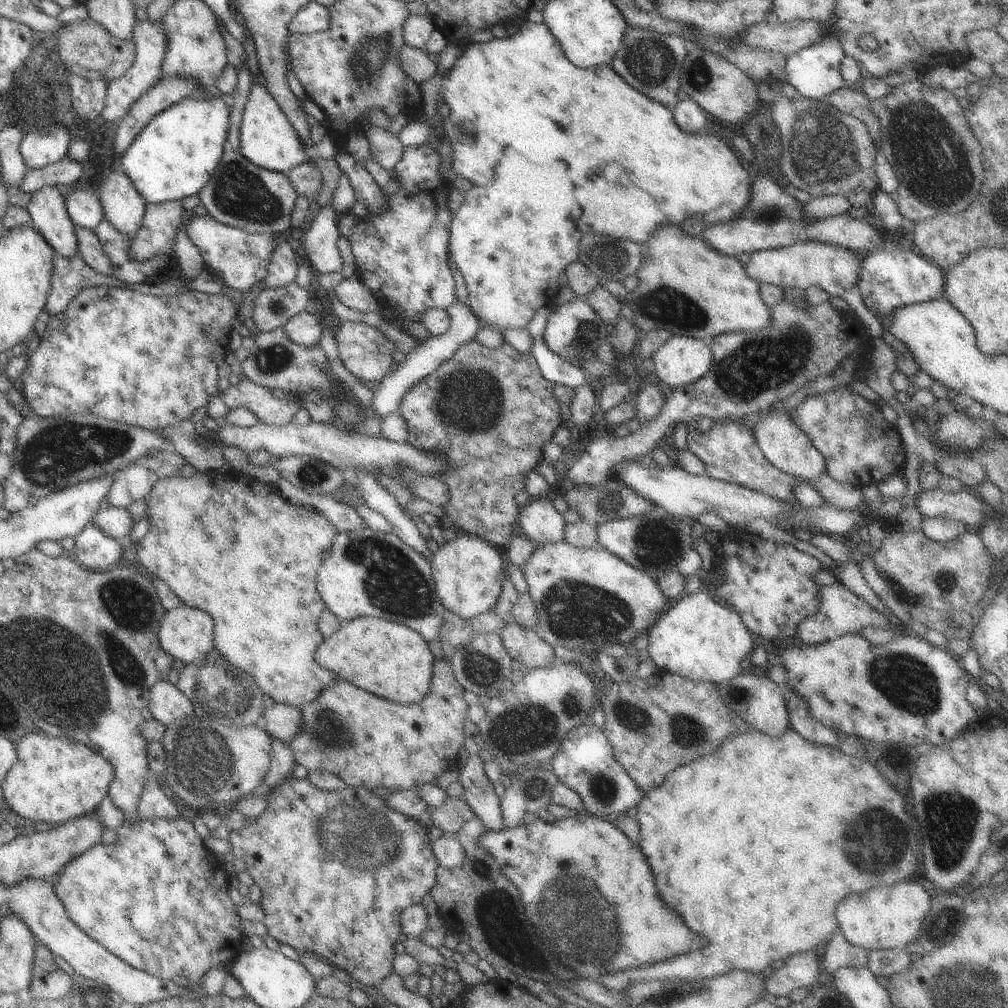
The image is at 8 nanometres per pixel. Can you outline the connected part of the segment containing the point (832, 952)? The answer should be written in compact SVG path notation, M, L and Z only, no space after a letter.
M837 928L826 945L826 951L823 955L823 964L826 968L824 970L832 975L842 966L850 966L850 968L856 968L856 966L866 967L868 952L869 950L866 950L866 948L850 944L844 938L842 931Z

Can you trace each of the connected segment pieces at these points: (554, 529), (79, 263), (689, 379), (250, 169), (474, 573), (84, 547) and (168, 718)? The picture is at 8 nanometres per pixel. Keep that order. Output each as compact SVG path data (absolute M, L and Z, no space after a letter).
M550 494L540 499L533 498L524 508L520 508L517 529L542 546L564 540L566 524L564 516L553 504L553 494Z
M80 255L74 258L62 256L54 259L54 271L52 275L52 288L48 294L46 310L51 316L66 312L66 308L79 292L104 284L104 276L98 276L98 272L88 266Z
M672 336L662 348L654 352L651 360L655 368L653 379L671 390L695 383L706 376L713 363L713 350L707 340L692 336Z
M244 62L237 70L239 81L235 91L230 95L232 118L230 118L230 132L222 158L214 170L208 184L200 191L202 206L208 210L208 214L214 220L225 225L242 228L250 234L289 233L291 230L291 216L298 194L294 186L290 184L290 178L286 173L269 171L266 168L256 166L251 160L240 154L239 128L242 115L252 90L252 76L248 64Z
M462 534L440 545L433 553L431 573L436 583L436 594L445 610L463 619L492 611L508 578L503 552L472 534Z
M90 522L75 537L75 546L69 554L90 571L106 571L120 564L118 560L122 556L122 547L116 539L104 534L94 522Z
M158 681L149 692L148 708L154 719L169 727L194 714L194 706L186 695L170 681Z

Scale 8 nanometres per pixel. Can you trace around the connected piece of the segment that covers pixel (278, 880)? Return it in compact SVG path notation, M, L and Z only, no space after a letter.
M292 774L284 780L283 784L278 784L276 788L270 790L270 793L266 792L263 797L268 802L268 806L262 812L262 816L258 816L254 824L247 824L238 831L231 831L228 842L232 847L230 852L234 854L235 858L244 861L246 870L250 872L255 884L261 888L262 896L259 905L265 912L263 923L266 925L268 934L279 943L304 950L306 954L324 960L332 966L346 969L351 978L360 984L380 989L383 979L395 972L392 968L394 957L397 955L394 944L398 942L398 936L401 933L402 911L407 906L420 903L424 895L428 894L436 884L434 870L437 863L433 860L431 842L427 832L427 826L430 823L425 817L414 819L404 816L398 810L388 808L386 800L374 794L372 790L367 790L364 786L360 786L360 788L347 786L338 792L326 792L326 790L316 788L307 778L304 780L294 778Z

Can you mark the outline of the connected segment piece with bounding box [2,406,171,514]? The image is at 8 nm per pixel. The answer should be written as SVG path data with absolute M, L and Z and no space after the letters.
M28 406L26 416L23 417L17 432L16 447L11 458L14 460L12 474L3 482L4 504L2 507L9 513L16 514L30 506L28 499L36 496L42 499L52 492L60 492L68 486L74 486L78 482L102 478L106 474L112 474L116 470L124 471L130 465L146 457L152 450L164 450L171 447L156 429L145 429L130 426L118 421L109 421L95 414L74 414L68 417L56 416L54 418L38 416L32 406Z

